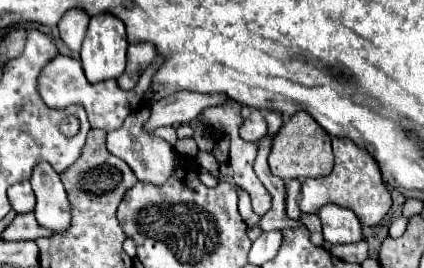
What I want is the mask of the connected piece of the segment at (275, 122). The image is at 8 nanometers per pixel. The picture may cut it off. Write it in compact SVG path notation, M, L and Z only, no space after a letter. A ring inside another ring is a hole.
M261 112L261 114L265 116L265 120L267 120L267 124L269 124L269 132L267 132L267 136L275 136L275 134L279 132L281 124L283 124L283 116L277 114L277 112Z

